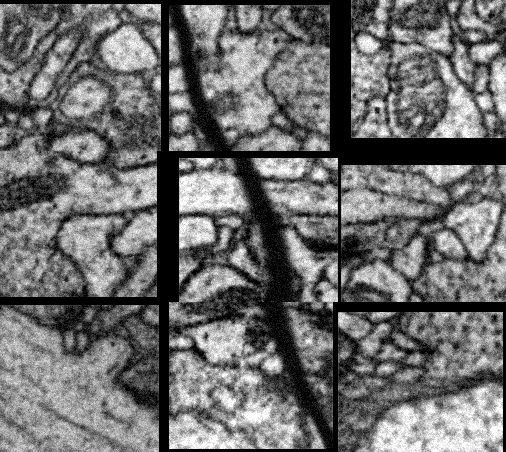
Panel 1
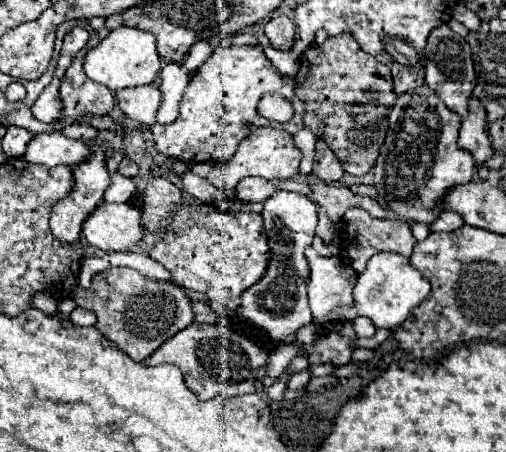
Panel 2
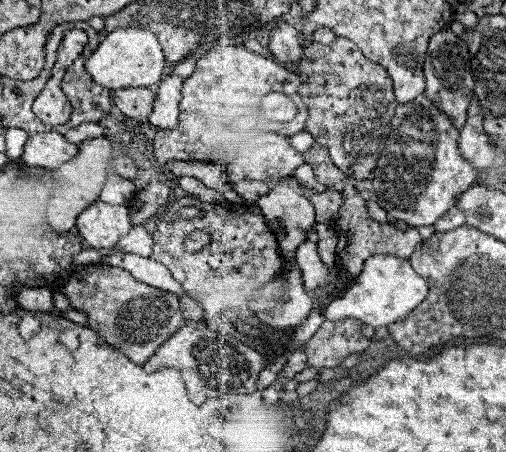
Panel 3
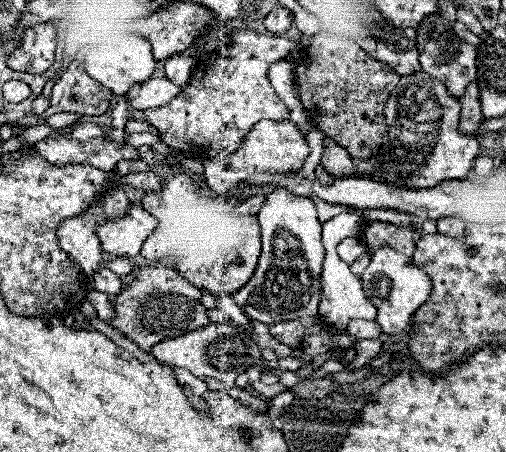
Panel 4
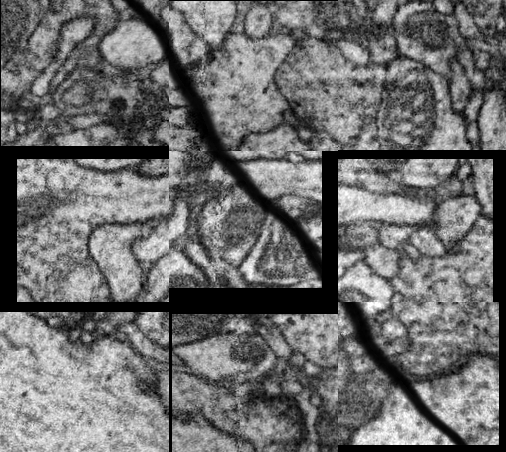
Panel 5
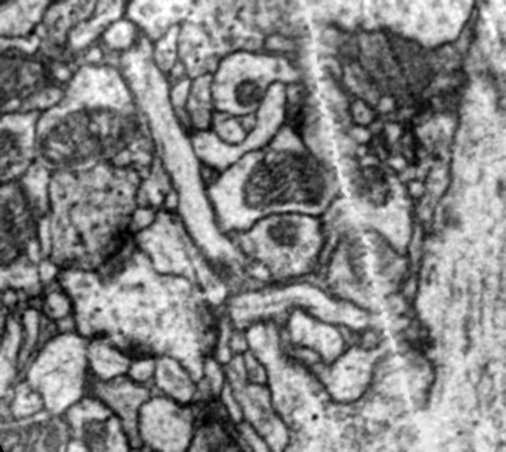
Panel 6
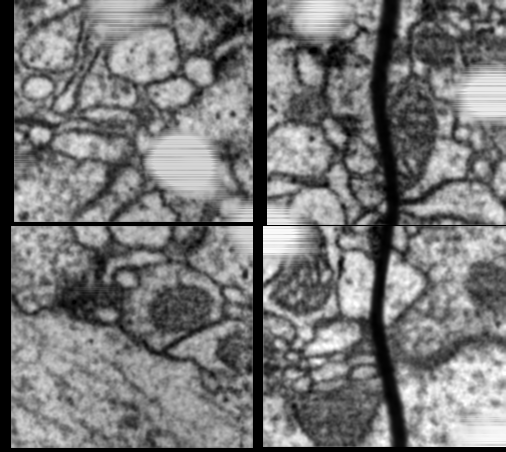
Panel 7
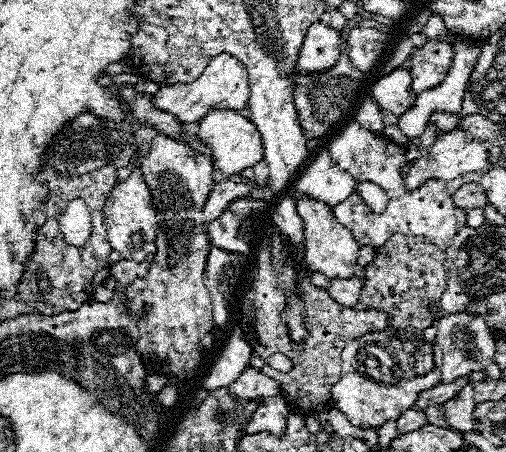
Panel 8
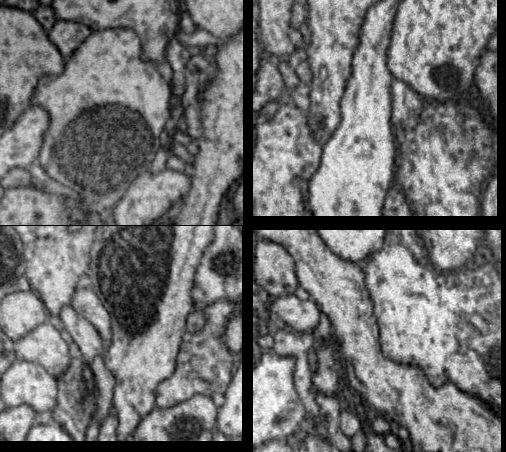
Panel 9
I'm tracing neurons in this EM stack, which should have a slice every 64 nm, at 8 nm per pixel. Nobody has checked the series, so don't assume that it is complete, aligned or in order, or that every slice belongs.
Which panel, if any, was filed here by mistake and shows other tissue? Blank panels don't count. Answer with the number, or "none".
9

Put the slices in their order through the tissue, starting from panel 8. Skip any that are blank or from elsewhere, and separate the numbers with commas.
8, 1, 5, 6, 4, 7, 2, 3

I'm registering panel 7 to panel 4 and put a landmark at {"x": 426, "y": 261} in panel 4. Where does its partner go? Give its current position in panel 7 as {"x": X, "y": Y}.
{"x": 421, "y": 256}

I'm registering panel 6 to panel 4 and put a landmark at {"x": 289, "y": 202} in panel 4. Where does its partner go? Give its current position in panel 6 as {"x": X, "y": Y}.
{"x": 217, "y": 212}

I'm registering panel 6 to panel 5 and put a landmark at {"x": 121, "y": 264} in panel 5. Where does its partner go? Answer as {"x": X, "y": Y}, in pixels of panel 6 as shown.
{"x": 357, "y": 357}

